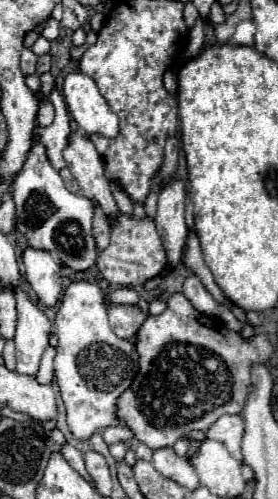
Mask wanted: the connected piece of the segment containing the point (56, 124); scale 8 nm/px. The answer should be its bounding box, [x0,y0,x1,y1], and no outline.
[36,90,70,170]

